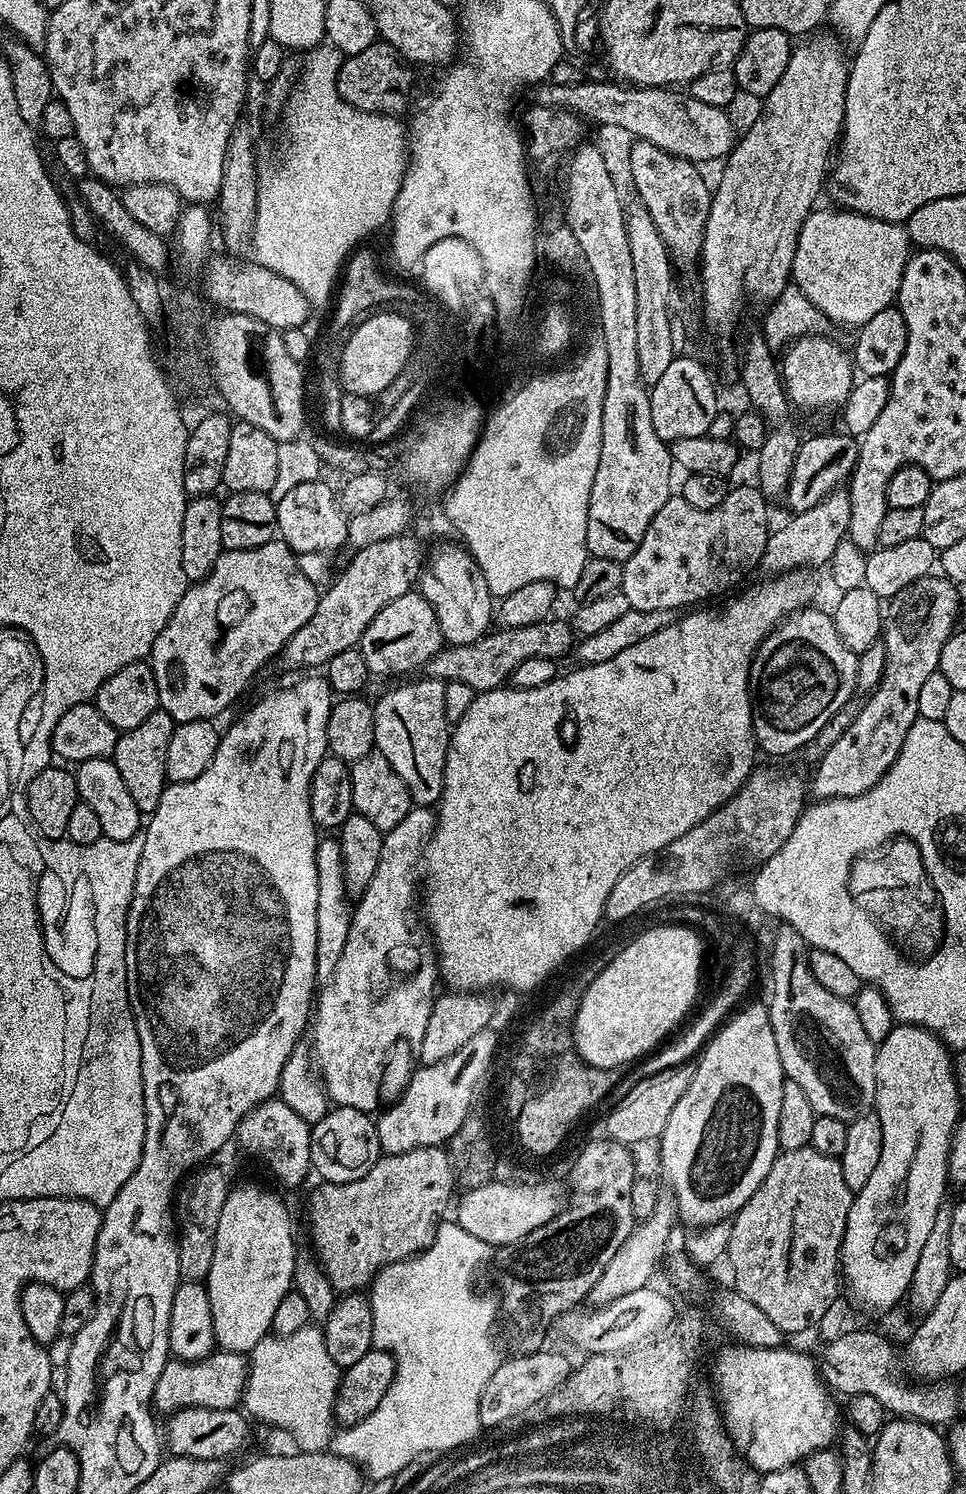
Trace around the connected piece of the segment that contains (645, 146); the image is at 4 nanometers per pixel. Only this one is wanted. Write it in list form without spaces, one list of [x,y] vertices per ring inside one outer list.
[[[636,140],[628,152],[628,172],[636,187],[639,203],[646,206],[658,234],[668,247],[675,267],[693,267],[699,261],[706,218],[710,214],[713,189],[704,181],[697,165],[686,158],[678,158],[645,140]]]

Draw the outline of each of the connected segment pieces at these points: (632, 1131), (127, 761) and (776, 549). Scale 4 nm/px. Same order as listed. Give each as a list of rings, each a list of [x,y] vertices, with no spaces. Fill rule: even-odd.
[[[692,1062],[670,1066],[650,1078],[642,1078],[642,1082],[635,1084],[631,1090],[626,1090],[622,1102],[607,1109],[607,1139],[629,1146],[644,1144],[647,1140],[659,1141],[661,1134],[666,1130],[666,1121],[670,1119],[670,1113],[674,1111],[674,1106],[678,1106],[678,1098],[686,1094],[690,1082],[694,1082],[695,1073],[696,1066]]]
[[[163,710],[150,714],[134,730],[120,732],[116,737],[116,745],[112,751],[111,759],[114,766],[118,766],[118,774],[122,774],[122,783],[126,786],[130,798],[134,798],[134,806],[142,814],[151,814],[162,802],[164,789],[170,781],[166,774],[166,750],[170,747],[170,734],[174,734],[176,721],[170,718]]]
[[[847,491],[831,492],[818,506],[810,506],[810,510],[802,510],[789,515],[789,520],[780,529],[773,531],[766,542],[766,550],[759,562],[761,569],[772,572],[768,574],[784,574],[787,568],[800,568],[803,564],[827,565],[834,554],[838,542],[848,535],[850,526],[850,498]]]

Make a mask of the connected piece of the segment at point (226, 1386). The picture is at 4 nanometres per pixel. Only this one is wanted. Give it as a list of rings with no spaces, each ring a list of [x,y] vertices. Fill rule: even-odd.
[[[213,1351],[201,1360],[169,1359],[154,1386],[152,1403],[157,1413],[171,1414],[180,1408],[208,1407],[214,1410],[235,1409],[241,1403],[248,1381],[248,1356],[239,1352]]]

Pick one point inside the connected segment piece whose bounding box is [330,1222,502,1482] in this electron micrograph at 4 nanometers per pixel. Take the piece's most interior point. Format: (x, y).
(426, 1313)

